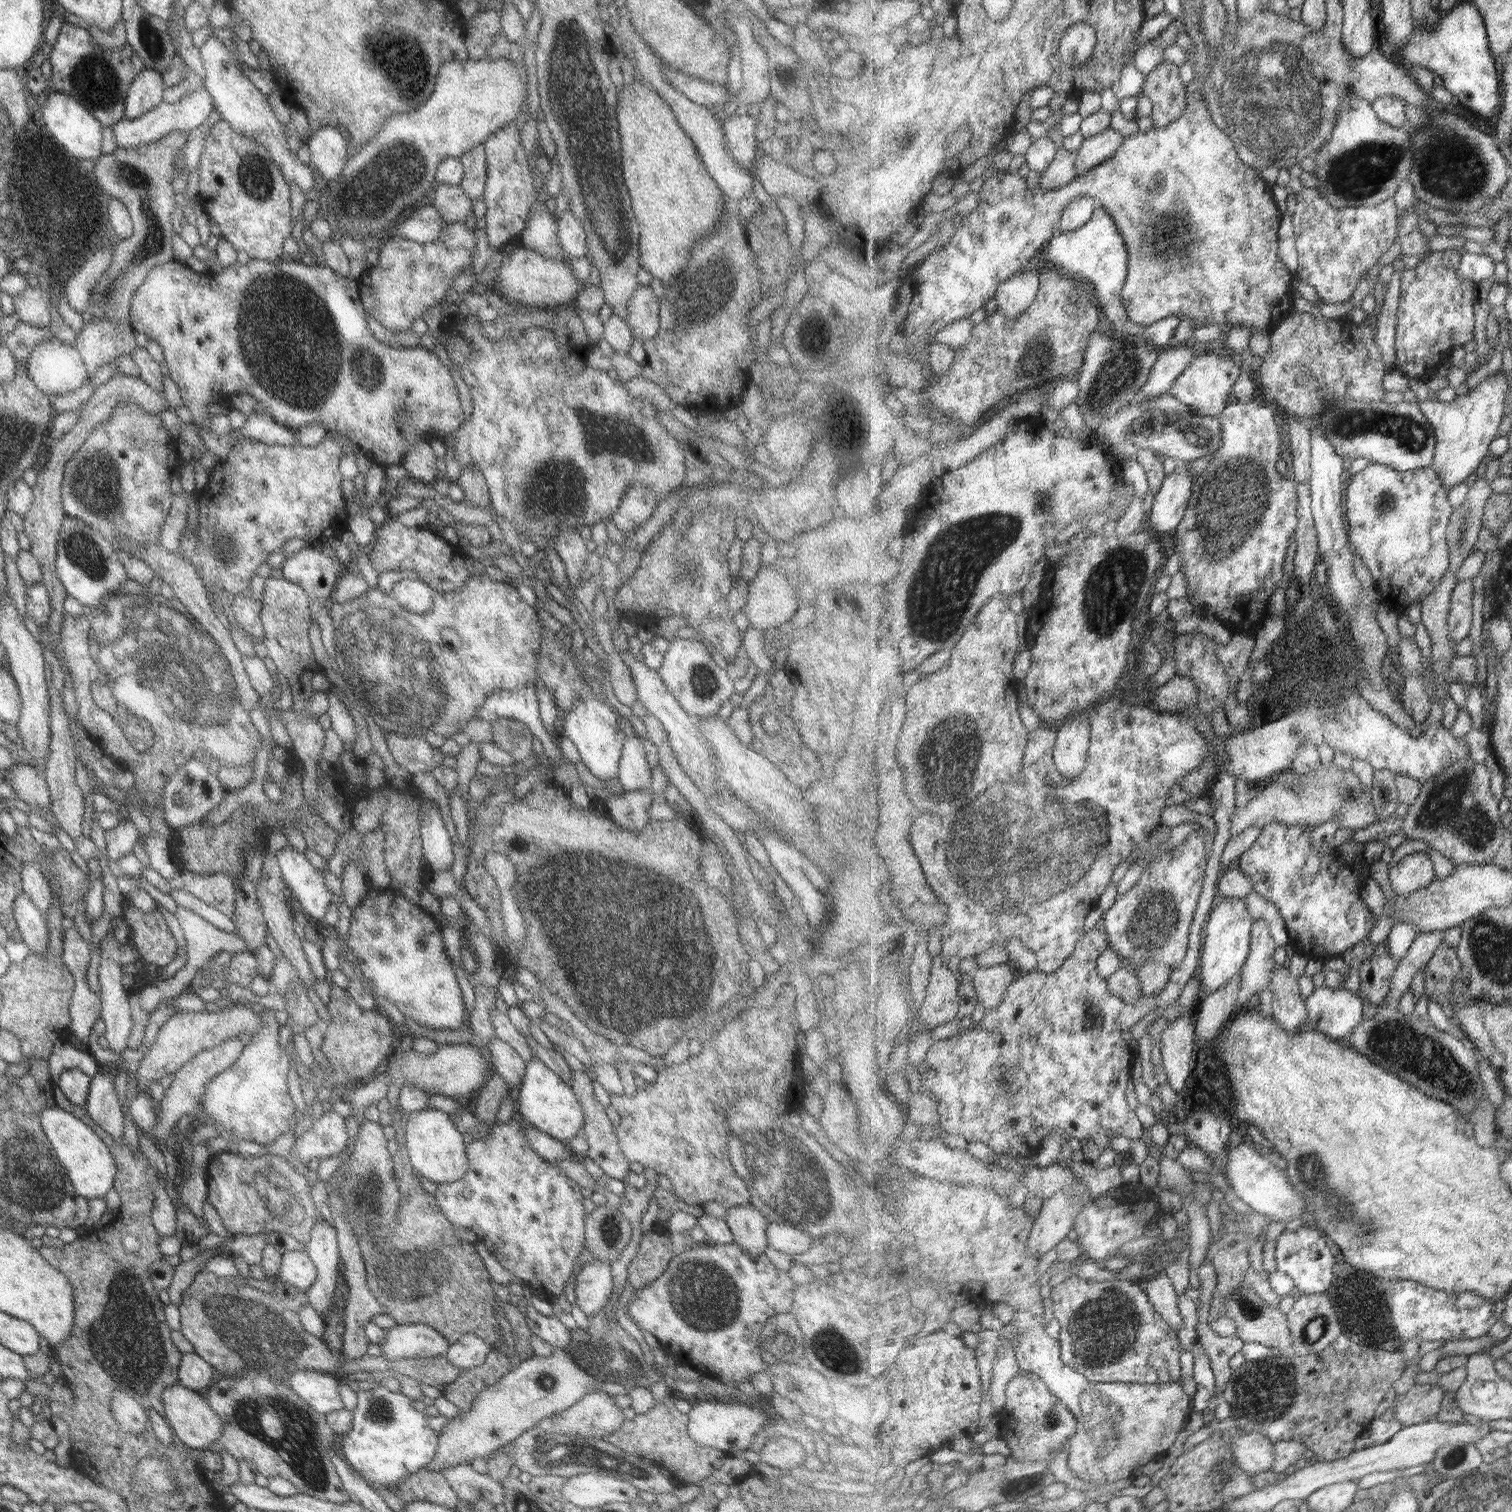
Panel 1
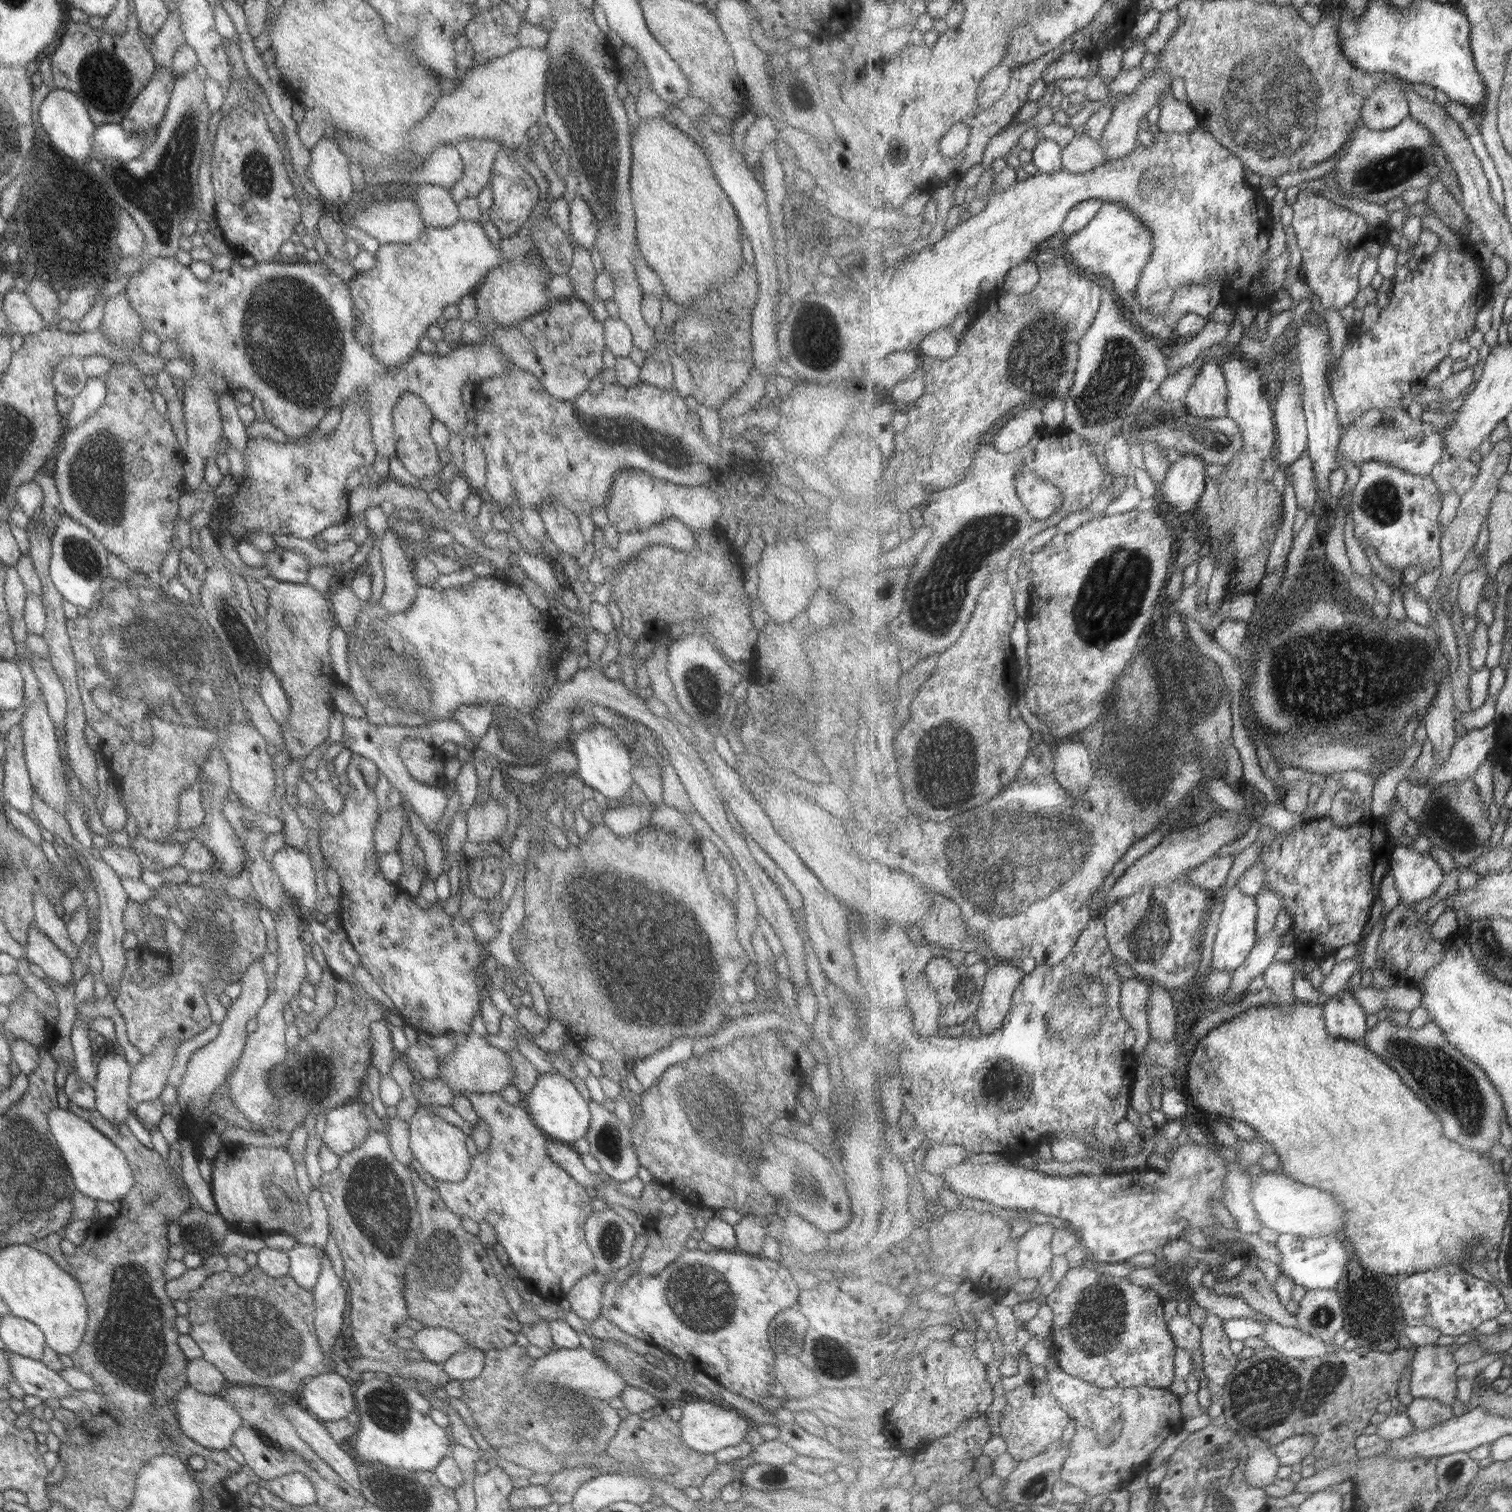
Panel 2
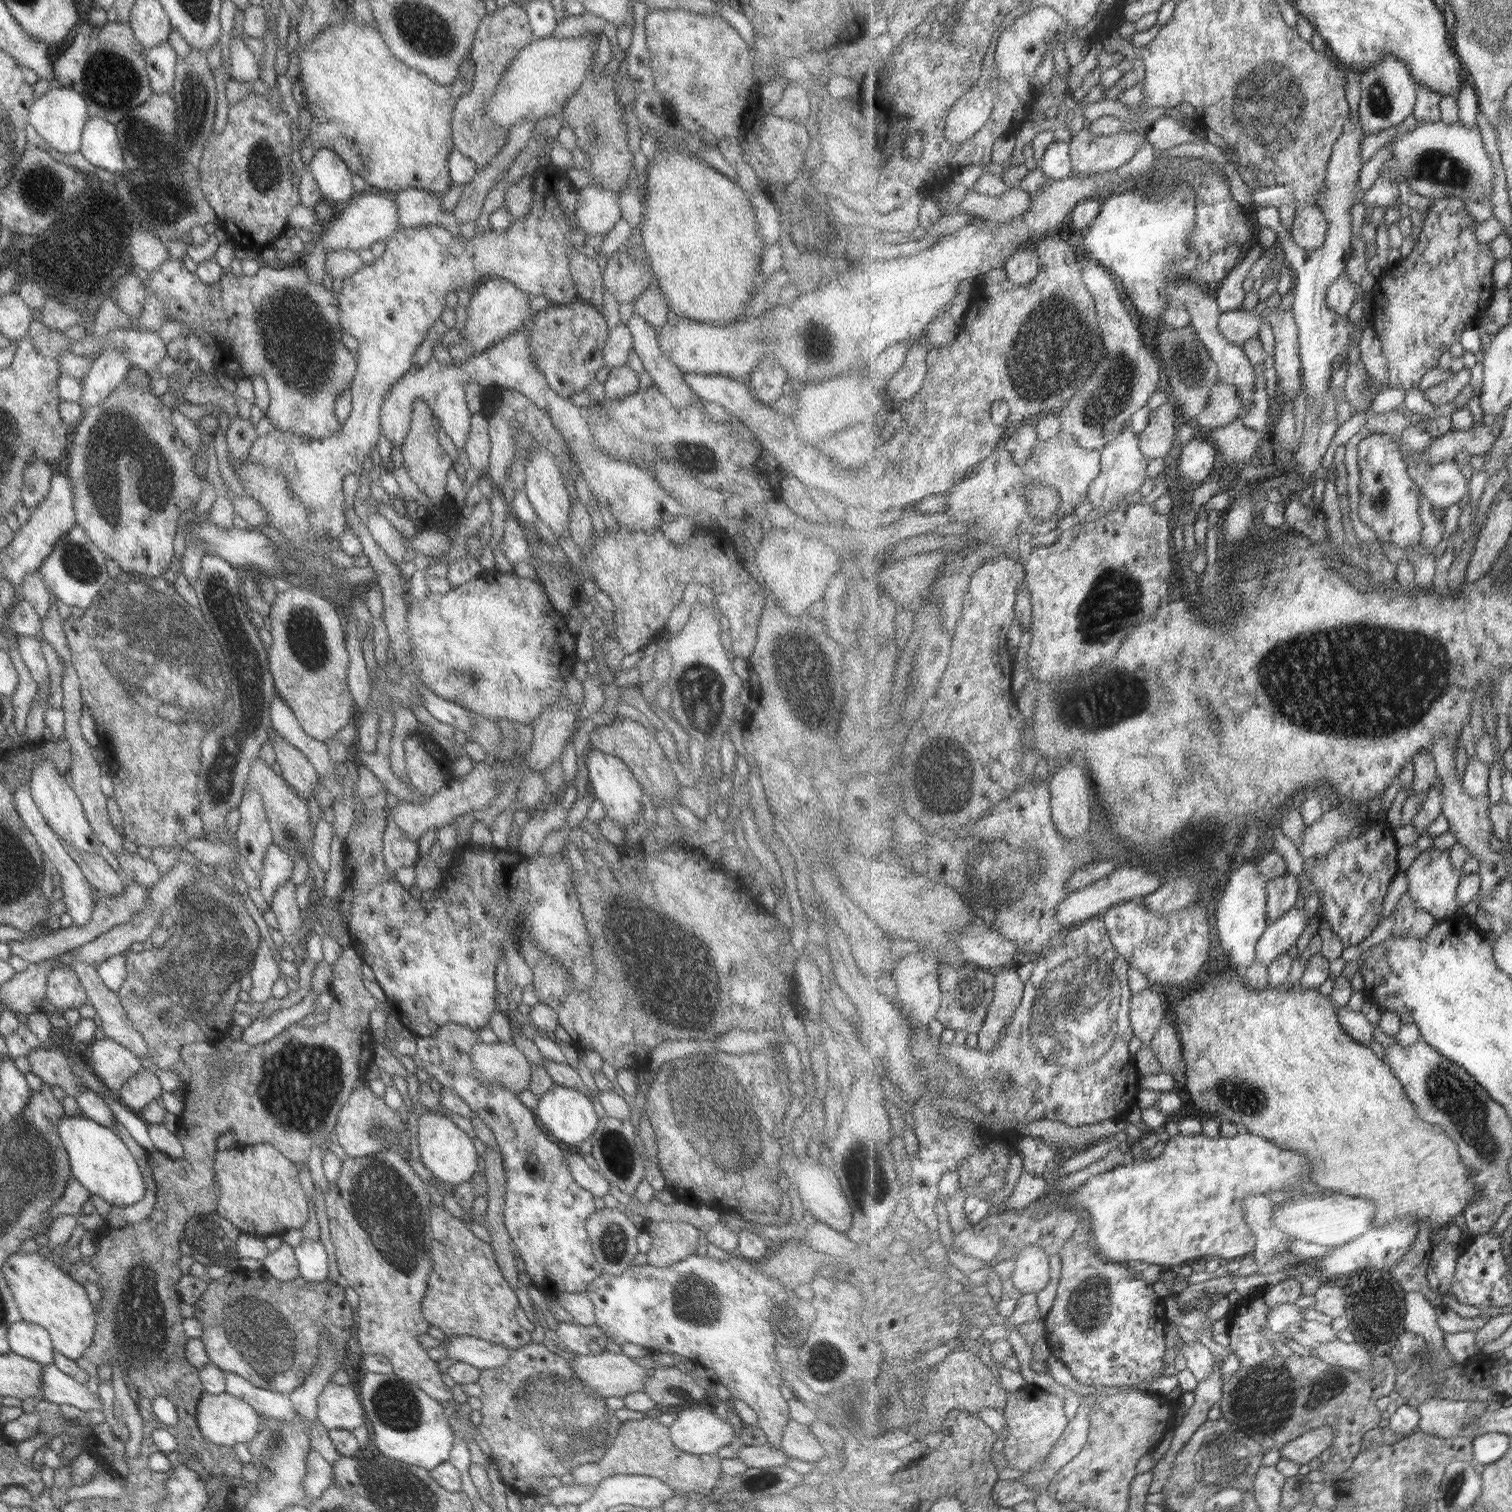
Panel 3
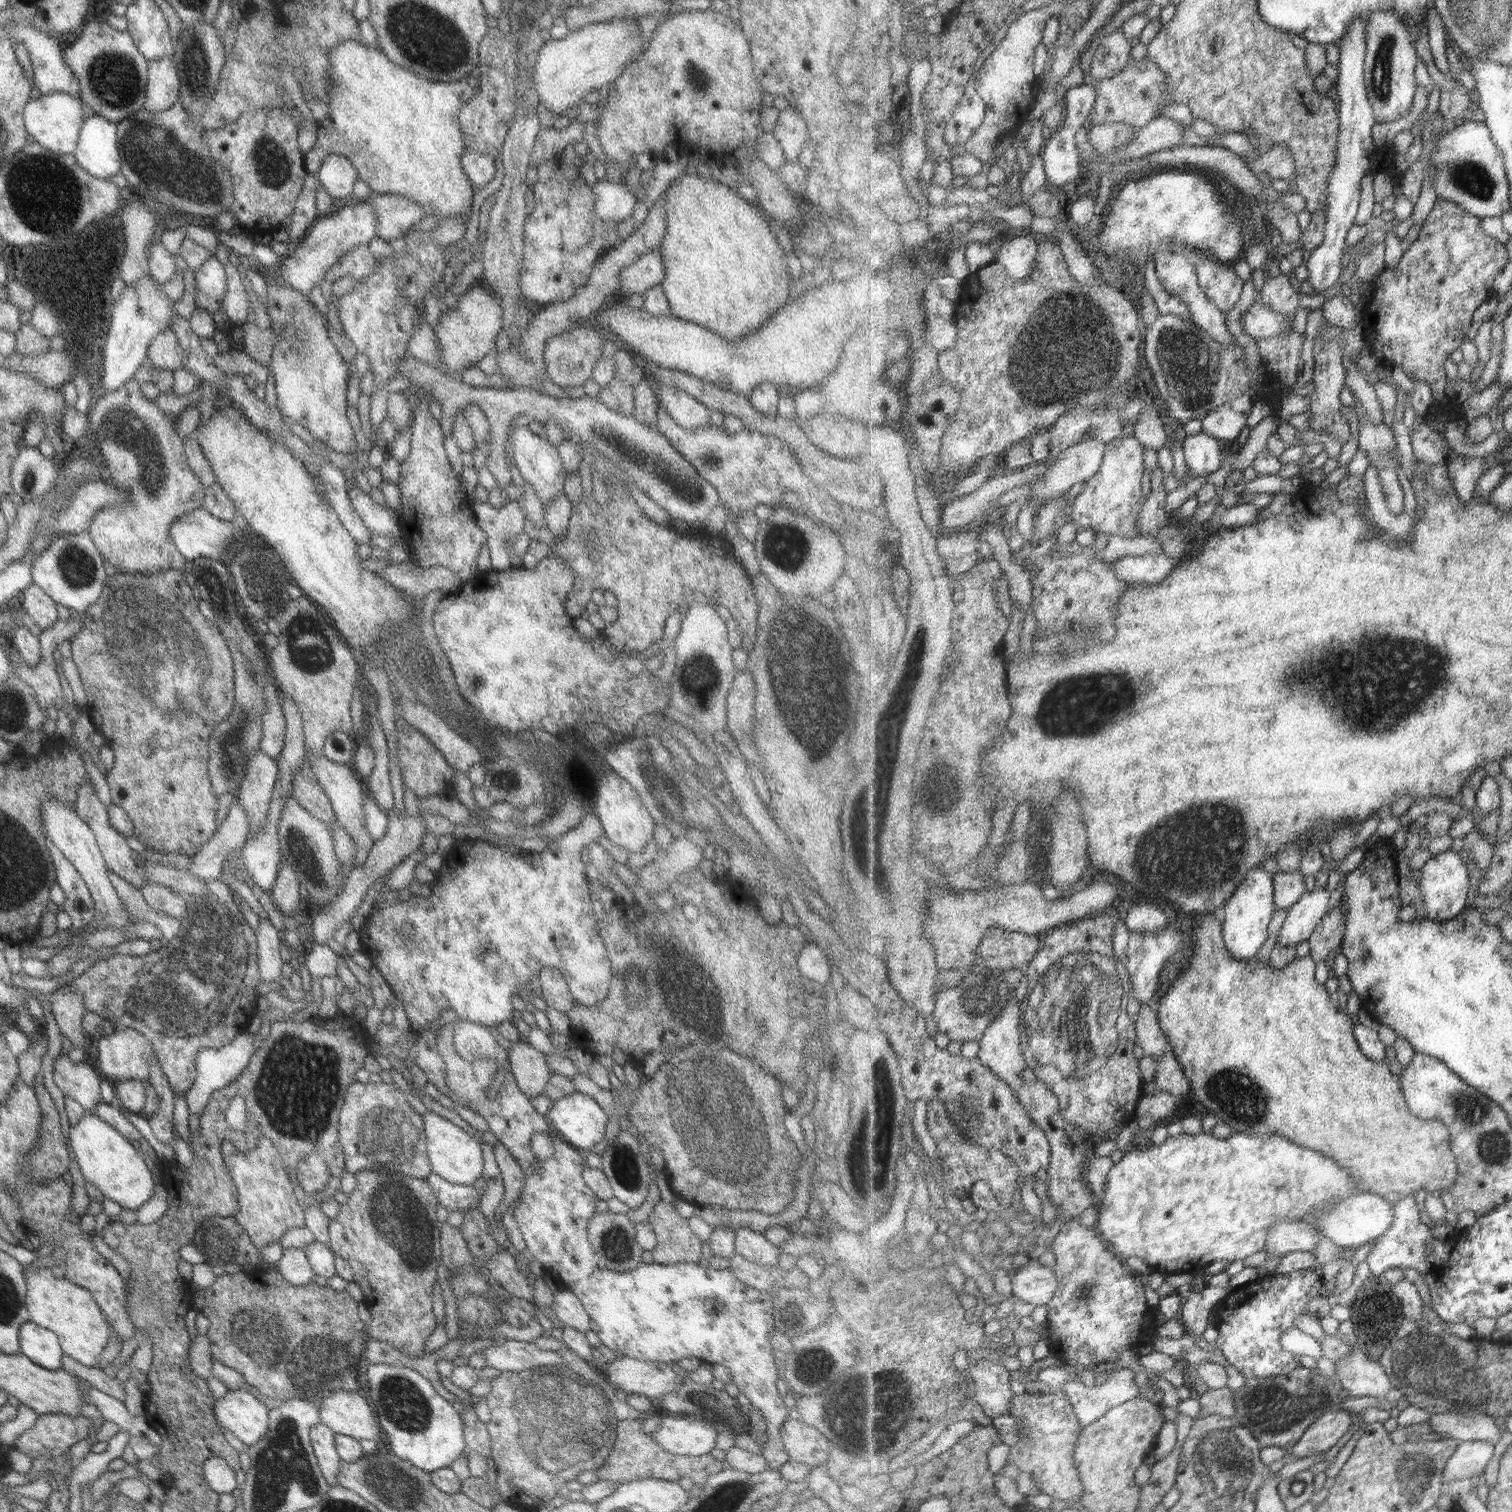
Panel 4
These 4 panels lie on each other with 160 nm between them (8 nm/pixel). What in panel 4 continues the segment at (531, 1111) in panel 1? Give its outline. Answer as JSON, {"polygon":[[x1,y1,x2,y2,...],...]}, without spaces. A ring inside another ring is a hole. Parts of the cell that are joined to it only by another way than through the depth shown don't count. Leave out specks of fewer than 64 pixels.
{"polygon":[[574,1091,569,1096,553,1100,553,1105,544,1115,551,1128,563,1137,567,1144,577,1150,589,1152,589,1148,604,1139,605,1124,607,1124,606,1112,590,1096]]}

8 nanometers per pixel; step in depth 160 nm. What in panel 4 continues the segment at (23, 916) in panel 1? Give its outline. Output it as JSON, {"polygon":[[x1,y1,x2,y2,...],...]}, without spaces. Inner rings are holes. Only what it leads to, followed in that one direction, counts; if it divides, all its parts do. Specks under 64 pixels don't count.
{"polygon":[[66,982,55,989,47,999,59,1033,69,1041,72,1048,82,1048,86,1052,88,1037,81,1034,81,1018,85,1012,82,998,72,992]]}

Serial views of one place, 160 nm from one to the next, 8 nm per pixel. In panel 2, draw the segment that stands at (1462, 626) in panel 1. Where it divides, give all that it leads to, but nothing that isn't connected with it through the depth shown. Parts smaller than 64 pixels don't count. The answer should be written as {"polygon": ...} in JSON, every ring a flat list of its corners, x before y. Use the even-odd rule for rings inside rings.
{"polygon":[[1475,568,1461,578,1457,603,1463,616,1466,614,1475,616,1477,614,1477,606,1483,599,1486,580,1488,580,1486,570]]}

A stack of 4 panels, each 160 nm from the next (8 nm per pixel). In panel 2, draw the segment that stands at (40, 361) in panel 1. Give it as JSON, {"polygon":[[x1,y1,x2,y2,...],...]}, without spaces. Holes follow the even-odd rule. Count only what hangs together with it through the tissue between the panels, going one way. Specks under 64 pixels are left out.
{"polygon":[[75,356,61,358,54,366,51,384,55,394,72,400,83,388,87,378,82,369,81,359,82,357]]}

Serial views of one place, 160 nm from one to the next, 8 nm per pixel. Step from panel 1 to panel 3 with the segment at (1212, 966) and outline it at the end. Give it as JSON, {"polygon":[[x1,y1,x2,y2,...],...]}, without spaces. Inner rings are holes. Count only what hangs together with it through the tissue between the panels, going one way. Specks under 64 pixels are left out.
{"polygon":[[1247,860,1228,874,1227,885,1217,907,1217,932,1221,948,1229,964,1245,969,1256,962,1257,946,1270,926,1267,920,1267,877,1259,871,1256,862]]}

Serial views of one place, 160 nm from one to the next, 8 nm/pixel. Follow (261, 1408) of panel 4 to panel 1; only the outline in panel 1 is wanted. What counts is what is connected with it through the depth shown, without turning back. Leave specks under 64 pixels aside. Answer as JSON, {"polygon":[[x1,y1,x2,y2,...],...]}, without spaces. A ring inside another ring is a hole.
{"polygon":[[177,1384,169,1386,161,1393,162,1416,168,1422,174,1438,177,1438,181,1444,189,1449,197,1451,206,1451,214,1448,215,1441,221,1437,223,1424,219,1416,207,1406,203,1395,195,1393,187,1388]]}

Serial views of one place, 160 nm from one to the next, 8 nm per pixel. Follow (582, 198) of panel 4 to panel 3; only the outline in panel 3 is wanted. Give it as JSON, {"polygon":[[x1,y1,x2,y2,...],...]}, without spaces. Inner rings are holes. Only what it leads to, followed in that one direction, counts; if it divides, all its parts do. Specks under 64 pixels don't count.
{"polygon":[[534,167,530,170,530,178,532,179,532,201,530,204,530,209,523,218,517,218,511,224,507,230,502,230,499,233,493,231,484,232,484,234,474,234,470,239,464,239,460,234,458,234,459,239,454,239,452,235,449,234,446,228,427,225,419,228,399,228,399,230,392,232,391,236,384,240,384,249,381,256,376,256,371,264,363,265,357,272,354,272,351,276,346,276,342,279,341,288,339,288,339,293,336,293,336,308,338,308,337,322,339,328,342,332,347,332,349,336,353,336,357,341,357,351,356,354,356,368,354,370,353,378,351,379,349,392,351,395,351,405,349,410,349,415,343,420,343,423,339,426,339,431,331,437,325,439,309,439,306,437,297,436,297,434,289,434,289,432,280,432,279,430,271,430,263,436,257,436,257,439,253,441,253,445,249,448,248,458,251,462,257,464,257,466,263,466,263,468,275,468,279,470,283,476,285,476,285,482,287,482,287,488,293,492,293,496,299,499,299,502,303,505,305,512,308,516,308,523,310,524,310,529,316,533,323,533,331,535,332,537,339,537,342,534,344,527,346,526,346,518,344,515,343,505,343,494,342,494,342,480,349,474,359,471,359,466,361,462,371,455,371,448,377,444,380,436,380,407,382,406,383,398,385,398,386,392,389,390,390,385,397,382,401,378,409,367,412,366,411,356,415,352,415,348,423,342,427,330,433,326,433,322,437,320,440,316,441,309,445,305,445,295,447,292,456,292,457,289,463,287,475,287,479,282,491,279,493,277,502,278,503,280,509,281,514,284,524,296,542,296,546,298,550,304,557,305,569,305,577,301,575,285,571,280,569,274,569,257,571,251,574,249,573,243,569,240,569,233,578,230,578,224,575,222,575,207,578,199,578,190,573,187,573,185,568,181,565,173,562,171,554,169,553,167]]}

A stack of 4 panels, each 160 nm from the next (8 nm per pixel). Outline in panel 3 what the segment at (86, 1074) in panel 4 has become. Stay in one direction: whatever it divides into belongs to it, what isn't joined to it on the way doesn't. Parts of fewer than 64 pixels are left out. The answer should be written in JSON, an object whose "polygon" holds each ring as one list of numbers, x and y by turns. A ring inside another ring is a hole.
{"polygon":[[39,1048,25,1055,31,1074,38,1076,49,1087,59,1086,67,1096,75,1096,83,1081,72,1073,68,1058,59,1048]]}

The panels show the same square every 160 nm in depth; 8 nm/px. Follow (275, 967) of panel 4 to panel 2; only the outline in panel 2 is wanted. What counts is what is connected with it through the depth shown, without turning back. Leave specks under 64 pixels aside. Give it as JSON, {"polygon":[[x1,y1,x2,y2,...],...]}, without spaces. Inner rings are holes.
{"polygon":[[258,957,241,975,239,981,240,995,226,1009,226,1017,219,1024,217,1036,204,1047,198,1048,188,1058,185,1073,183,1074,183,1083,179,1087,175,1087,175,1090,178,1096,176,1100,177,1106,179,1106,182,1113,185,1112,190,1118,197,1115,206,1115,204,1104,206,1103,207,1095,227,1076,241,1054,248,1034,245,1025,248,1020,254,1018,269,993,267,979]]}

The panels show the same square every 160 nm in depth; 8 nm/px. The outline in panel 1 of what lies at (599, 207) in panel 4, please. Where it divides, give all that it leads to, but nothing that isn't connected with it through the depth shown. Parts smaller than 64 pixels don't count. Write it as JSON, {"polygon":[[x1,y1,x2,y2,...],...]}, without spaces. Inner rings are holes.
{"polygon":[[563,211,556,218,557,242,567,258,579,258,586,254,586,234,581,222,571,211]]}

